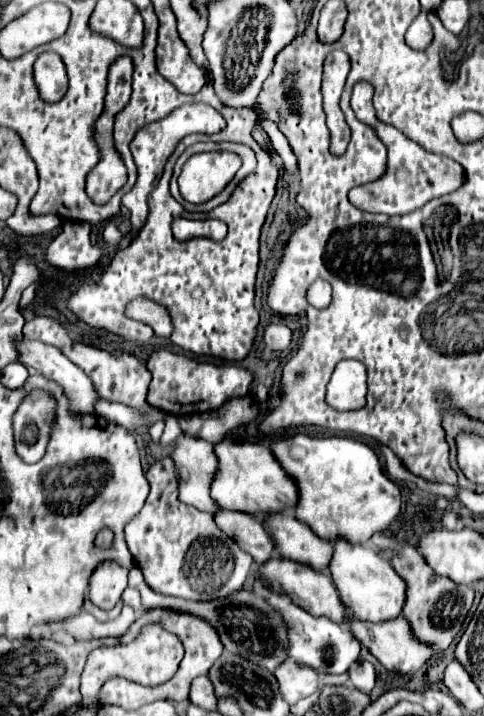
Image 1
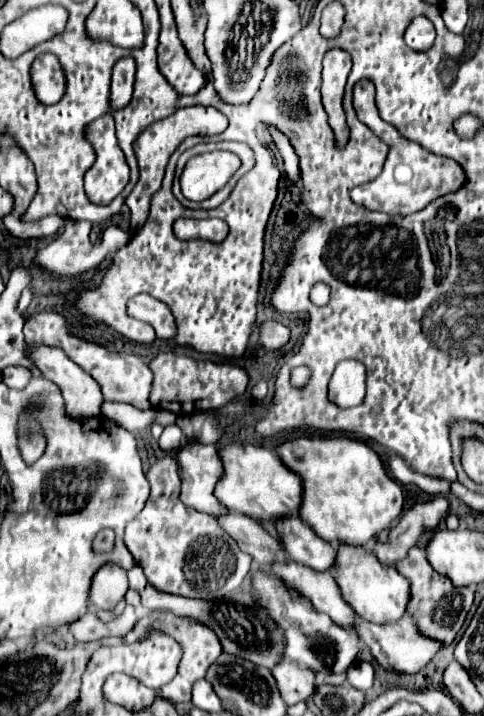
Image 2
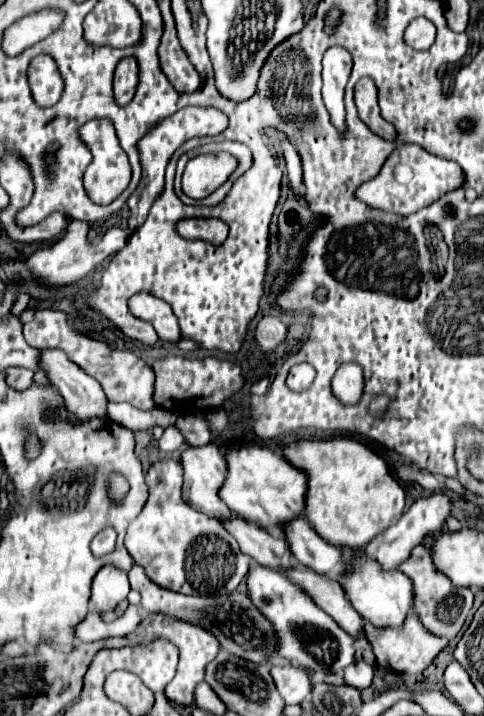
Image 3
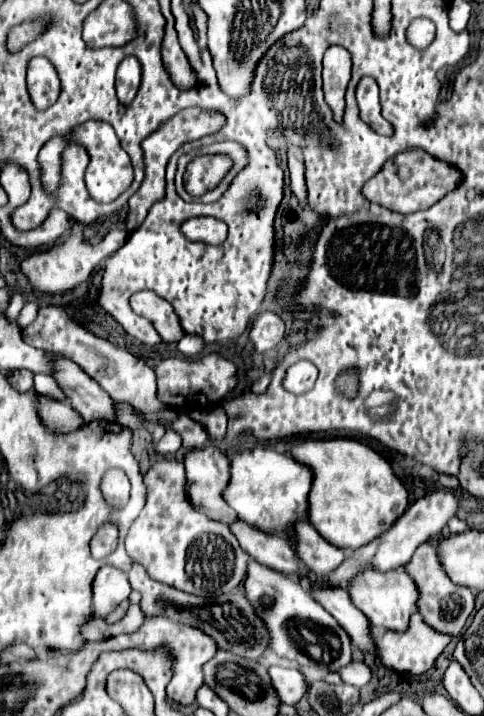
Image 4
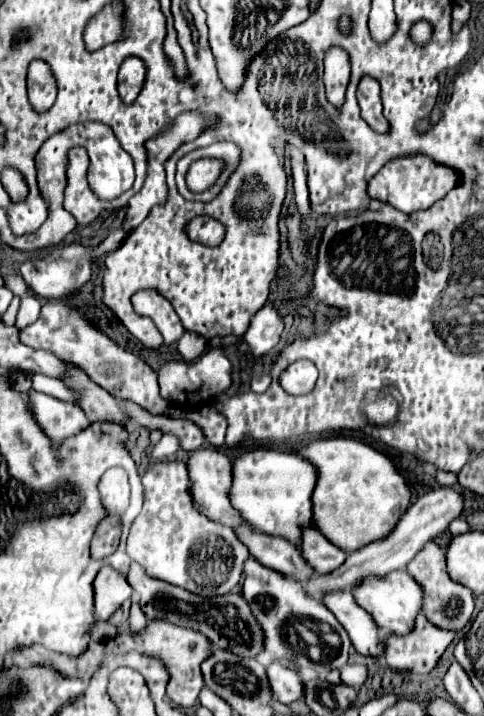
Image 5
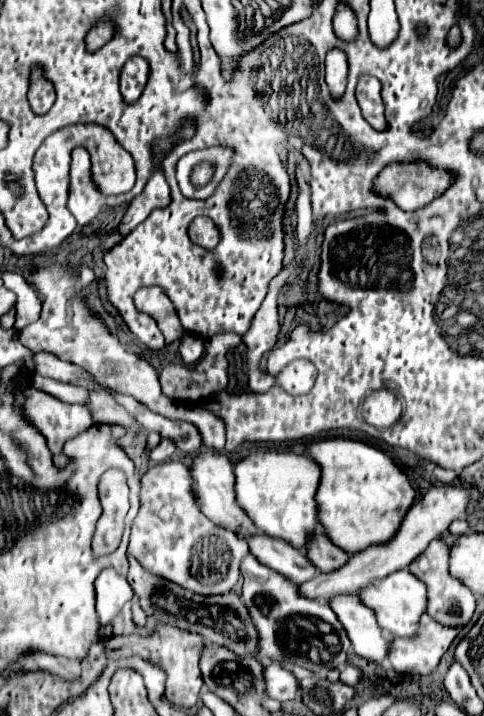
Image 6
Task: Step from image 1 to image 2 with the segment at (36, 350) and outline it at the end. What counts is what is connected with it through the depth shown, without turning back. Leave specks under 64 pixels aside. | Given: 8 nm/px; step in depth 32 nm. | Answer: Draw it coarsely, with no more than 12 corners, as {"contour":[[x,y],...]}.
{"contour":[[32,346],[72,418],[102,416],[96,380],[60,348]]}

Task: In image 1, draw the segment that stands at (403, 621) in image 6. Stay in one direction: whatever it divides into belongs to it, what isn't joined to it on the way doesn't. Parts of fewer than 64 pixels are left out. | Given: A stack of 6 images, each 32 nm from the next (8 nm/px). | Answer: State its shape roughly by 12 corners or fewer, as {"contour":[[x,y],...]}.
{"contour":[[336,540],[330,574],[356,618],[394,620],[406,582],[372,544]]}

